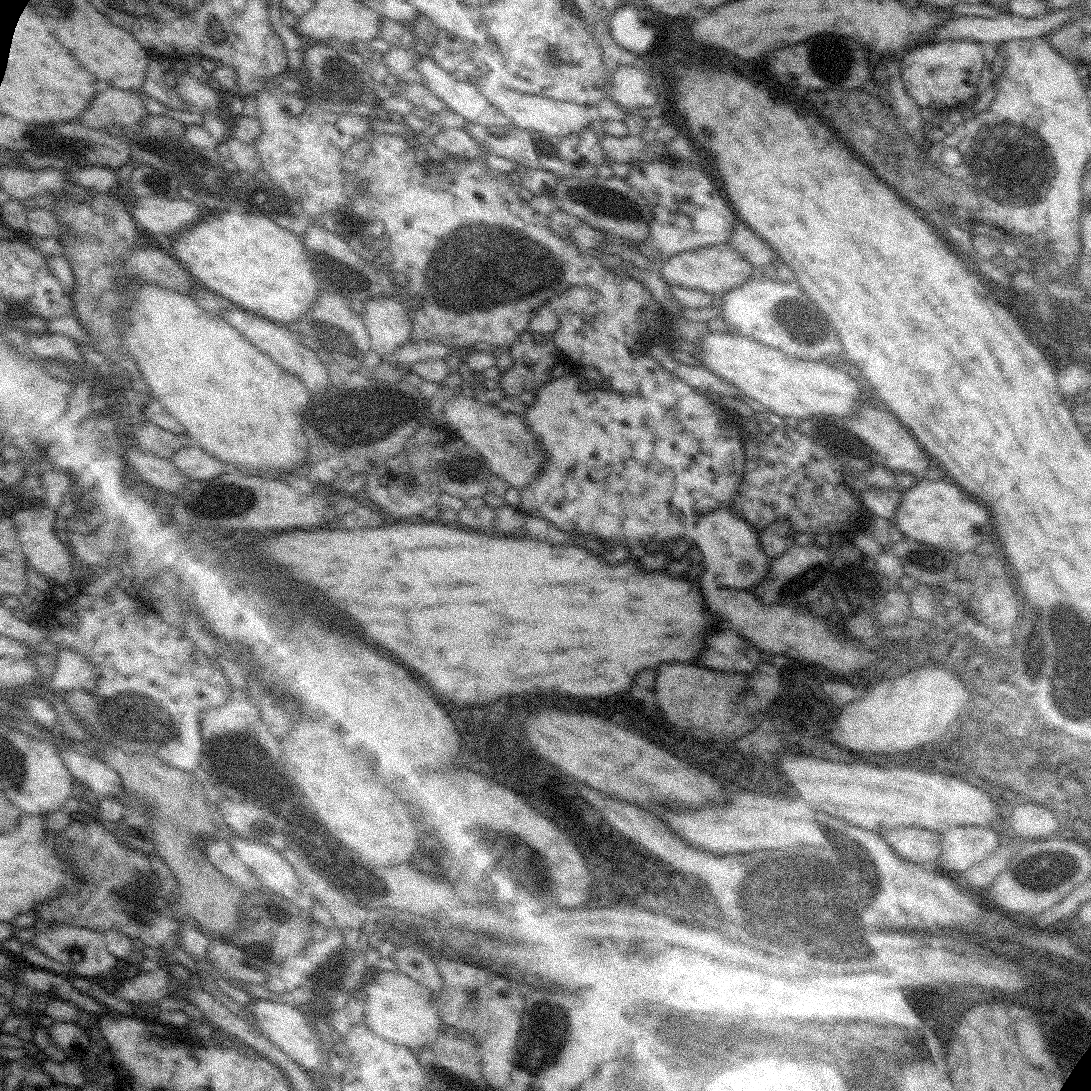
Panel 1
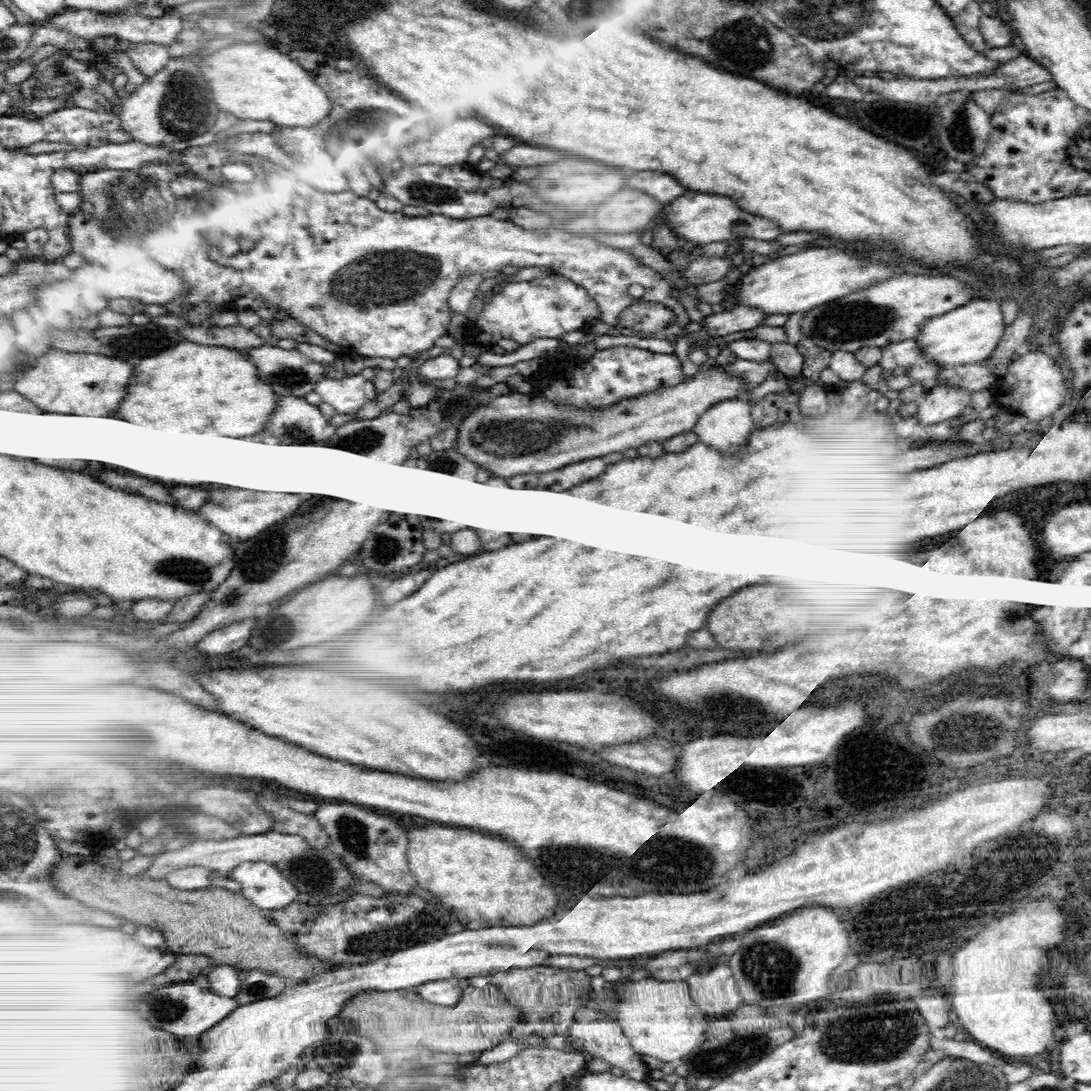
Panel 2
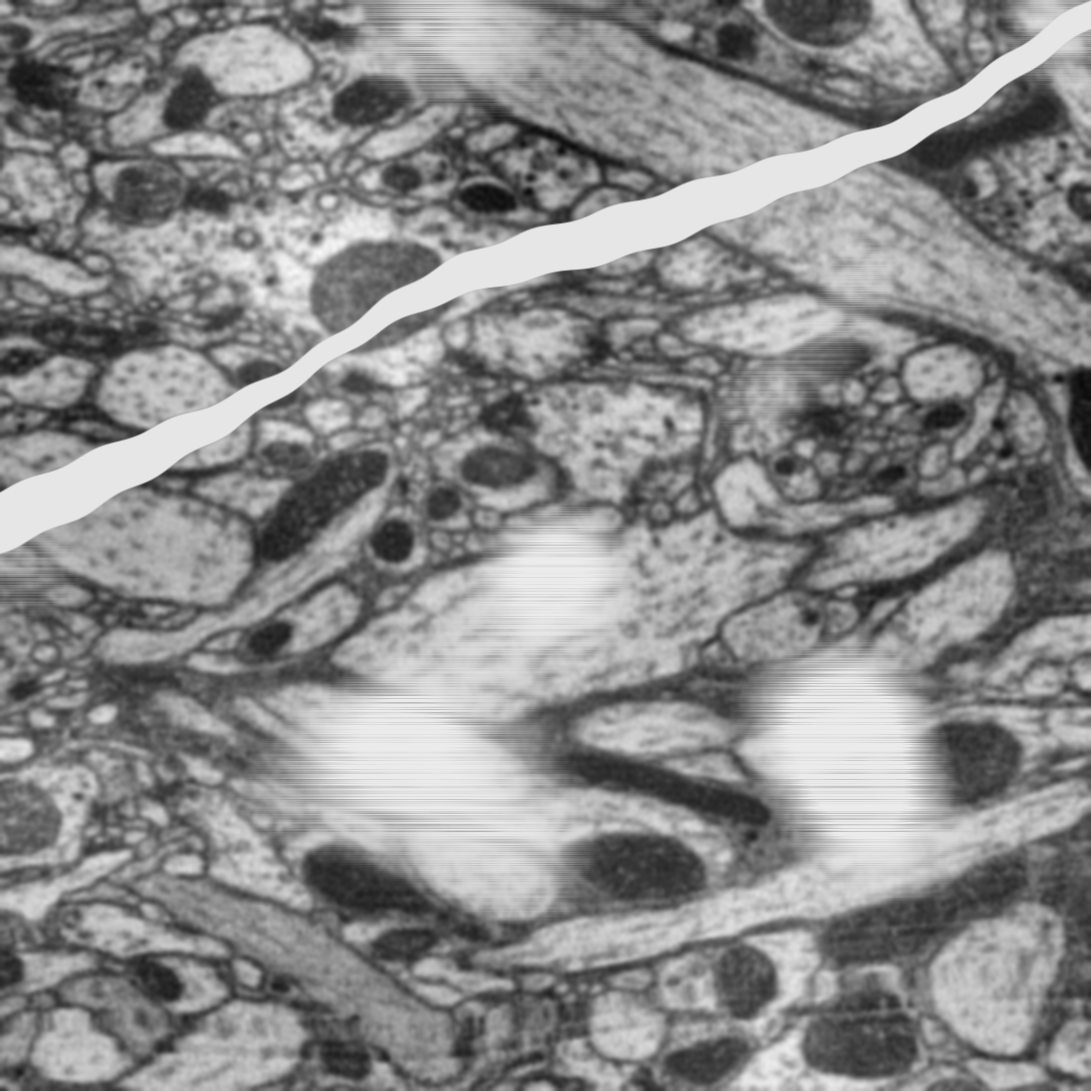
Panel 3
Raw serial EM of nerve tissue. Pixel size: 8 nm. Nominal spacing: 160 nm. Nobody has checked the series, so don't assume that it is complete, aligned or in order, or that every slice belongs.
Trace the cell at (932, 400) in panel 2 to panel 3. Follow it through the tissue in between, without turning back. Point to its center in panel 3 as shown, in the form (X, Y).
(932, 462)

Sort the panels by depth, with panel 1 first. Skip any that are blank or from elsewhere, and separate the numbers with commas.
1, 3, 2

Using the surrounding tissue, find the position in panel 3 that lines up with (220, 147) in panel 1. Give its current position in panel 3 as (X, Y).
(64, 303)

